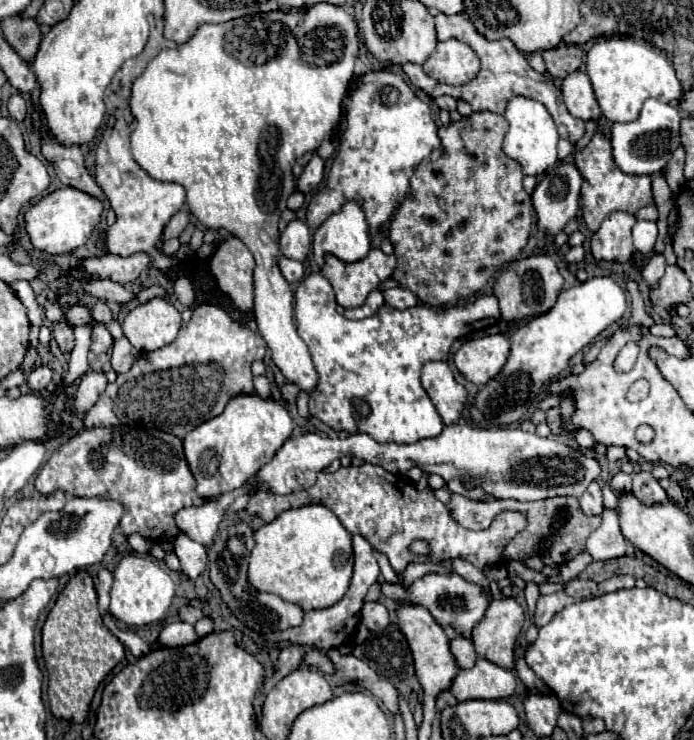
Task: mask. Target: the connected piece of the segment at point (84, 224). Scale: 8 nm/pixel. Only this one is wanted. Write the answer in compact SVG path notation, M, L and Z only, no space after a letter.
M61 187L47 197L43 197L39 203L35 203L25 213L25 229L29 233L29 239L35 249L47 251L51 255L71 253L73 249L85 245L89 235L95 231L95 227L101 221L103 213L103 201L85 193L77 191L75 187Z

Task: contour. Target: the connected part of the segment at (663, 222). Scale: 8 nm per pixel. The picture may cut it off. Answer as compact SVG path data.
M662 175L652 177L652 193L655 205L658 209L659 220L657 221L658 237L655 243L655 251L661 253L665 249L664 236L667 232L669 211L675 207L674 201L671 199L673 192L667 185L665 178Z

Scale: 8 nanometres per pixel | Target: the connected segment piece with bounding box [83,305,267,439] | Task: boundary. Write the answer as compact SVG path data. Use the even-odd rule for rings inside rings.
M199 305L171 345L145 353L127 373L119 373L117 381L107 385L101 399L83 419L85 429L139 421L149 429L161 429L183 439L203 421L217 417L231 397L253 393L251 363L263 359L265 351L267 343L259 333L233 321L217 305Z

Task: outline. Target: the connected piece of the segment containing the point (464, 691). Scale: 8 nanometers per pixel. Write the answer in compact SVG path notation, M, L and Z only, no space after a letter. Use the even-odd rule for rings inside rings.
M479 659L473 669L463 669L449 691L457 701L469 699L507 699L515 691L515 675L487 659Z

